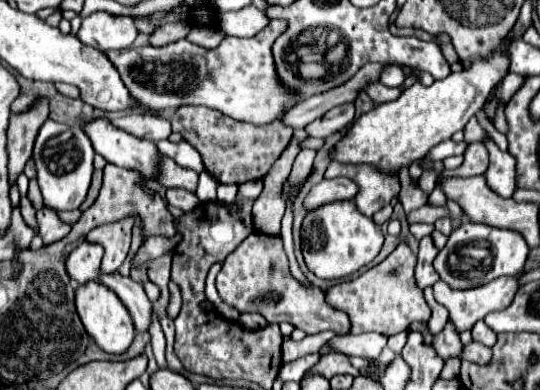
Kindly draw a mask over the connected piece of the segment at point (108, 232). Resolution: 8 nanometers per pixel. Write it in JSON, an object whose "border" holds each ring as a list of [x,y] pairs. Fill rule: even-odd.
{"border":[[[121,218],[121,222],[97,226],[87,234],[89,242],[99,242],[105,248],[101,272],[105,274],[115,272],[123,264],[131,244],[131,228],[133,228],[133,218]]]}

